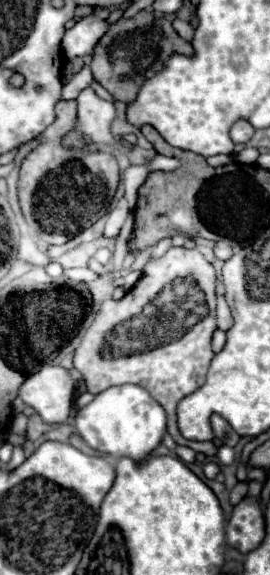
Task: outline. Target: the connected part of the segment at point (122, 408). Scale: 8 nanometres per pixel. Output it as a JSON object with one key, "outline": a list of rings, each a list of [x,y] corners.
{"outline":[[[112,386],[100,392],[86,408],[76,414],[76,430],[90,448],[102,454],[114,458],[128,456],[132,460],[142,460],[160,444],[166,432],[166,414],[162,406],[142,386]]]}

